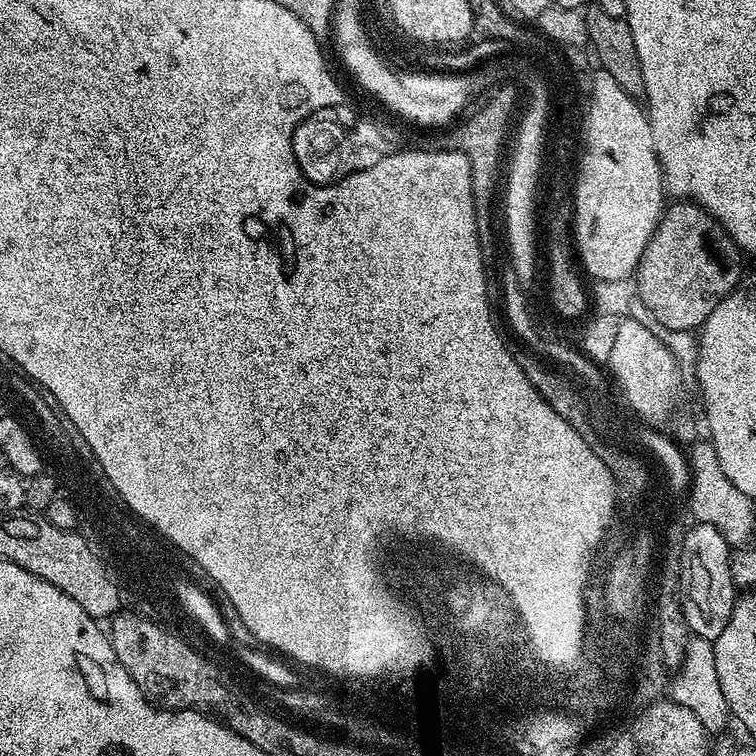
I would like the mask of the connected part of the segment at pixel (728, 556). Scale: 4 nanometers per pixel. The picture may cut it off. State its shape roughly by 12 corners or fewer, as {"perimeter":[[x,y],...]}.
{"perimeter":[[693,523],[682,546],[689,633],[715,642],[738,599],[733,549]]}

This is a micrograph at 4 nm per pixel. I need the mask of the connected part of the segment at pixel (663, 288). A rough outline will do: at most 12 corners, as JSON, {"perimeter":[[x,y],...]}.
{"perimeter":[[677,199],[635,270],[663,325],[695,333],[740,283],[742,253]]}

